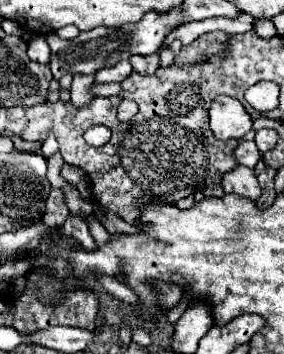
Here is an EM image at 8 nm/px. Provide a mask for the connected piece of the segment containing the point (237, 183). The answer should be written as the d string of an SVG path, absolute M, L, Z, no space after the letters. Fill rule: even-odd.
M238 165L234 171L226 173L222 177L222 189L224 193L236 193L240 197L248 197L248 199L258 199L260 197L260 185L258 179L254 175L252 169Z

